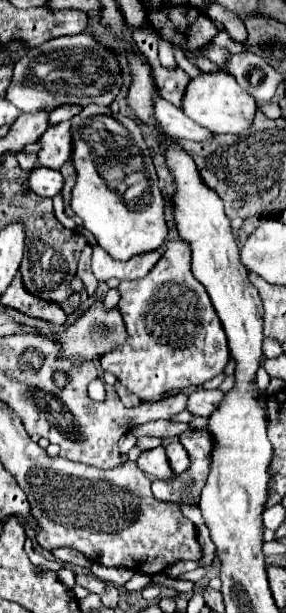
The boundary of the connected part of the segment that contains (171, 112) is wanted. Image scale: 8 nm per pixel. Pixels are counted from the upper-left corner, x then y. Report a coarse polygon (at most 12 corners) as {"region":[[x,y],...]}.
{"region":[[162,97],[154,99],[154,117],[170,137],[206,141],[210,131],[194,123]]}

